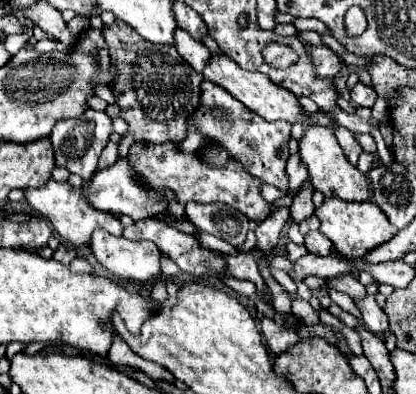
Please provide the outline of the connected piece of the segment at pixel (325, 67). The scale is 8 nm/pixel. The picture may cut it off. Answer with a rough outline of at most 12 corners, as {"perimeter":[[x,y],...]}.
{"perimeter":[[306,45],[320,77],[334,77],[340,69],[328,47]]}

